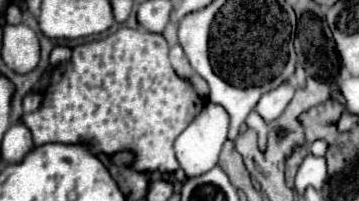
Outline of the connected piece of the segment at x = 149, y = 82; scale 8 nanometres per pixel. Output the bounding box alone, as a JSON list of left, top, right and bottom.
[22,26,206,174]

